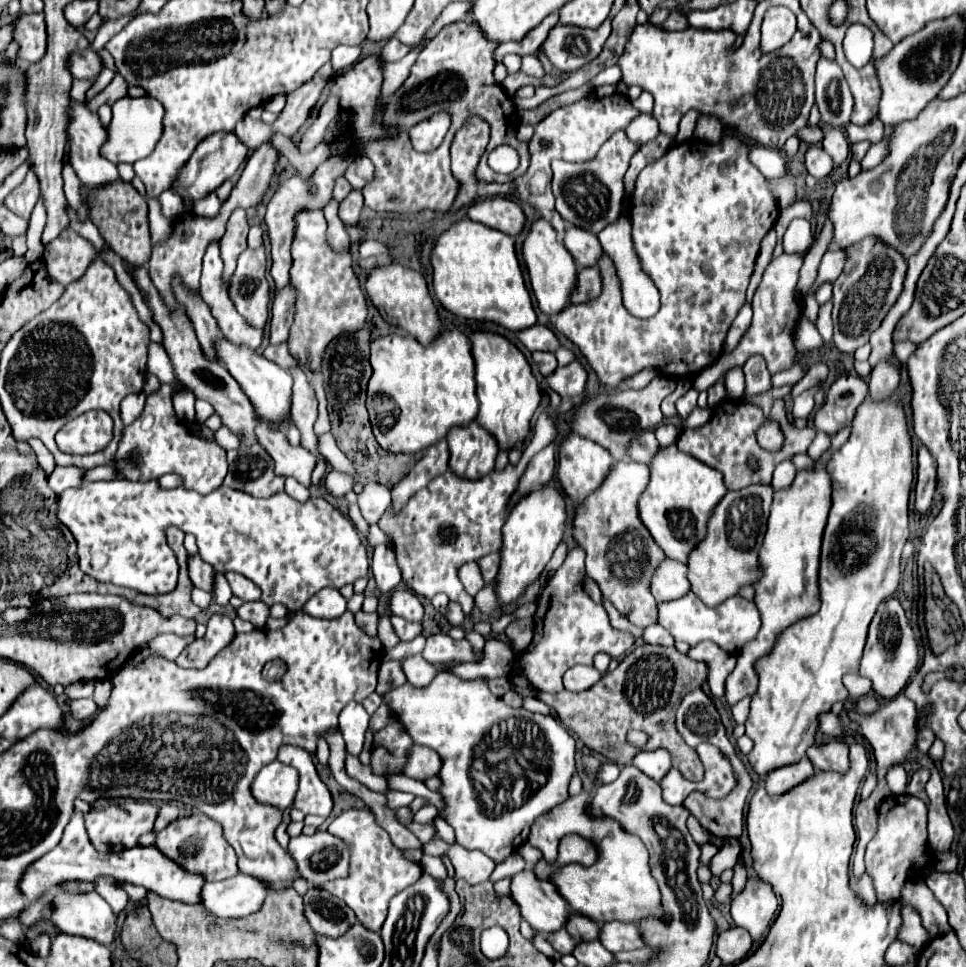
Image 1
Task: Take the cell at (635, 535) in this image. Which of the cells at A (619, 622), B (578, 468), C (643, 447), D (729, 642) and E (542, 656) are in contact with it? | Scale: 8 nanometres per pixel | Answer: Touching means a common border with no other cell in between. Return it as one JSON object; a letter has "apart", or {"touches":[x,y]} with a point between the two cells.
{"A":{"touches":[621,614]},"B":{"touches":[599,485]},"C":{"touches":[637,461]},"D":{"touches":[657,613]},"E":{"touches":[584,558]}}

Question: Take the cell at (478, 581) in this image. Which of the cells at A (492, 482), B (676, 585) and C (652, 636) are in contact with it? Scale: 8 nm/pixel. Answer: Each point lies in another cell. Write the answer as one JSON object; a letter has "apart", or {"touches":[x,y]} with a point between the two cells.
{"A":{"touches":[461,581]},"B":"apart","C":"apart"}

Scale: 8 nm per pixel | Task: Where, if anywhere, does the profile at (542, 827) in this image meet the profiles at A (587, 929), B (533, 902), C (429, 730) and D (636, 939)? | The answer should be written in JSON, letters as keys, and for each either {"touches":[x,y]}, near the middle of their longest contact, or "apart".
{"A":{"touches":[588,917]},"B":{"touches":[561,895]},"C":{"touches":[542,814]},"D":{"touches":[620,921]}}

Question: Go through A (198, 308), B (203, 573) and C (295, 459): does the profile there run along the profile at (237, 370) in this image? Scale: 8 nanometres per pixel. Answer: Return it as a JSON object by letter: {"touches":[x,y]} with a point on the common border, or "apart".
{"A":{"touches":[215,349]},"B":"apart","C":{"touches":[263,418]}}

